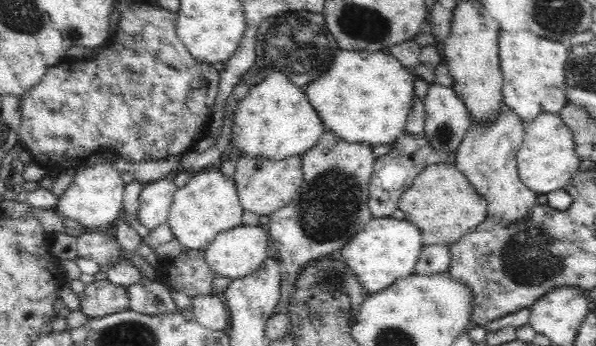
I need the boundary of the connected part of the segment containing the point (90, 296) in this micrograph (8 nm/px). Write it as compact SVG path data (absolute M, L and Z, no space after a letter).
M108 280L87 284L78 296L81 311L90 319L130 311L131 292L128 292L128 287L117 286Z

